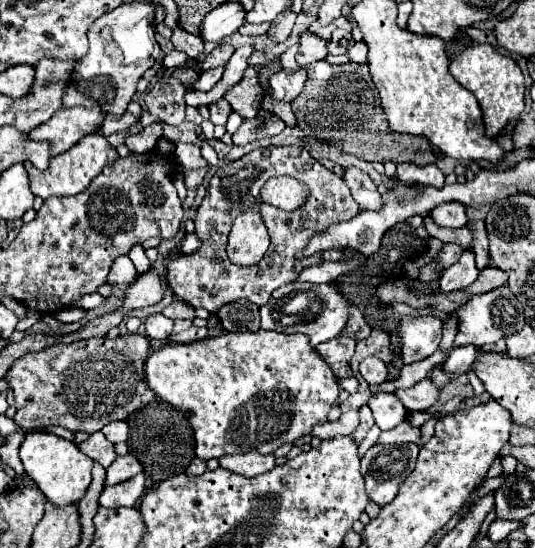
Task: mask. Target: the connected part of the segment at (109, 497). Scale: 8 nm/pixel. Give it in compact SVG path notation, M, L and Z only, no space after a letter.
M137 475L125 483L113 485L113 487L105 487L101 497L99 497L99 505L107 507L107 509L115 509L115 507L135 507L139 503L139 499L143 497L145 491L145 475Z

